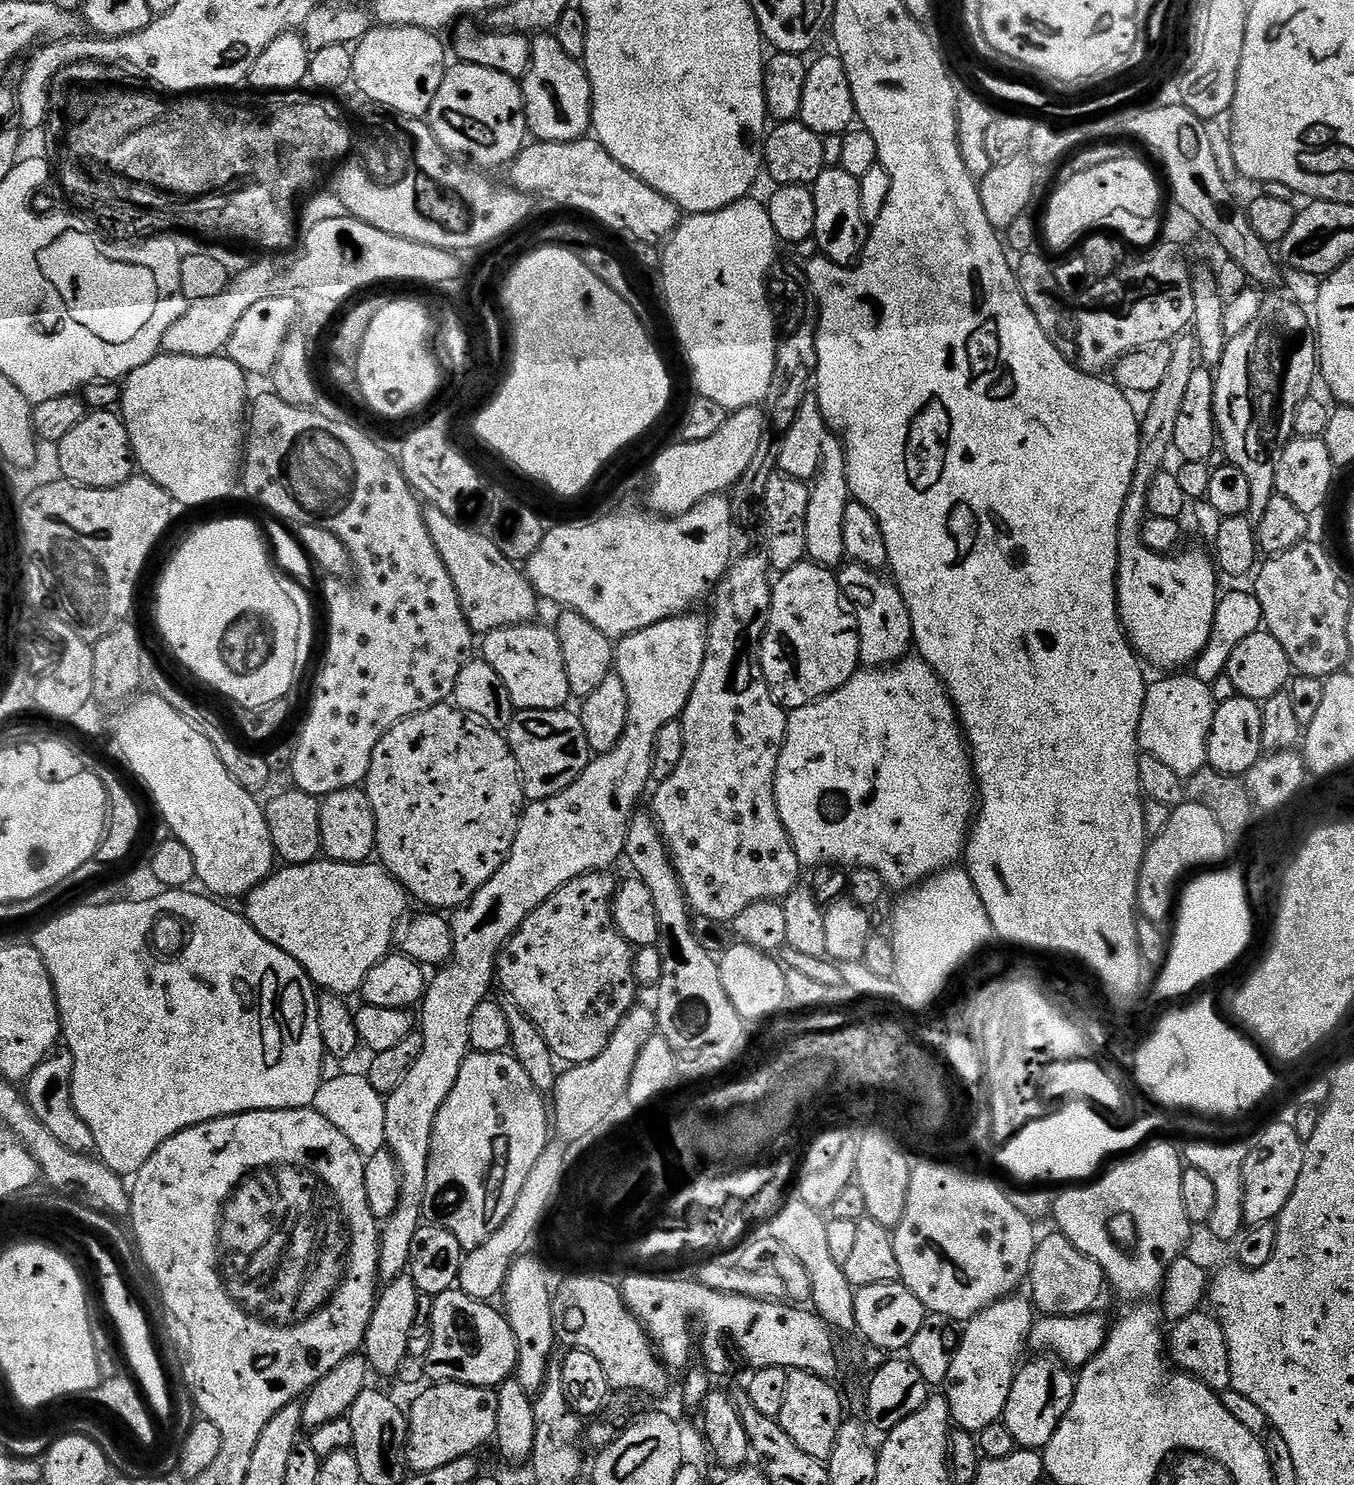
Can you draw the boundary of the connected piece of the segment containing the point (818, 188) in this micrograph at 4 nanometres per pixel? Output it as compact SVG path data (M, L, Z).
M839 166L825 167L822 174L810 185L814 194L814 244L817 244L819 255L832 260L841 266L852 266L864 255L864 244L868 240L869 225L862 218L862 202L860 201L860 181L855 176L846 174Z

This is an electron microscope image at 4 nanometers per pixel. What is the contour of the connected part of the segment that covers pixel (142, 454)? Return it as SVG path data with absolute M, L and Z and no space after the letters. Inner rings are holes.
M161 354L153 358L150 362L146 362L146 366L138 366L138 370L134 370L130 375L125 376L122 381L123 392L121 394L120 402L118 405L118 415L123 420L126 430L130 434L130 442L132 443L132 455L135 463L138 465L139 471L143 475L147 476L149 480L155 482L158 486L162 486L162 490L166 490L166 494L170 494L177 505L184 506L189 504L190 507L196 508L199 504L212 504L215 500L224 500L232 491L237 491L238 481L242 476L242 457L244 454L244 446L246 443L246 409L250 404L250 395L248 396L248 383L250 383L249 377L243 372L240 367L236 365L233 360L228 359L227 355L221 354L219 356L207 356L206 358L194 358L193 356L170 356L167 354Z

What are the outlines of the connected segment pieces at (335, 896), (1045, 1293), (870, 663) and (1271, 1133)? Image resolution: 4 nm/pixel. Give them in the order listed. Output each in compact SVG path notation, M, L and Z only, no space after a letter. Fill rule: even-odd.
M317 858L309 864L289 864L281 869L281 872L280 869L273 871L248 893L243 901L243 915L266 942L278 946L278 950L300 963L317 989L345 998L351 997L351 992L352 995L359 993L366 974L393 951L398 925L405 919L404 911L410 905L408 891L379 862L343 864Z
M1053 1234L1039 1241L1034 1250L1032 1265L1026 1277L1027 1283L1032 1283L1032 1293L1030 1299L1034 1305L1035 1311L1041 1317L1045 1316L1085 1316L1087 1312L1093 1311L1097 1307L1096 1303L1100 1300L1104 1288L1106 1292L1106 1281L1104 1272L1098 1262L1094 1262L1082 1250L1078 1250L1064 1236Z
M855 562L845 565L838 572L838 579L845 601L856 614L860 631L860 663L870 668L895 665L909 655L913 647L910 610L895 583L887 575Z
M1280 1120L1277 1124L1268 1124L1260 1132L1260 1137L1248 1150L1248 1157L1242 1166L1242 1186L1244 1187L1244 1222L1245 1225L1270 1224L1282 1214L1286 1202L1294 1194L1294 1186L1298 1186L1298 1174L1302 1174L1305 1141L1301 1140L1295 1123Z

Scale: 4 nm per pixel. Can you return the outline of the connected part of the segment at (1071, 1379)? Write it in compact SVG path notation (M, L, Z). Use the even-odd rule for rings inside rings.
M1051 1354L1037 1357L1017 1371L1002 1417L1006 1430L1010 1430L1014 1442L1024 1450L1043 1450L1048 1445L1050 1438L1054 1438L1054 1430L1058 1430L1062 1418L1070 1410L1076 1393L1077 1377L1067 1364Z

